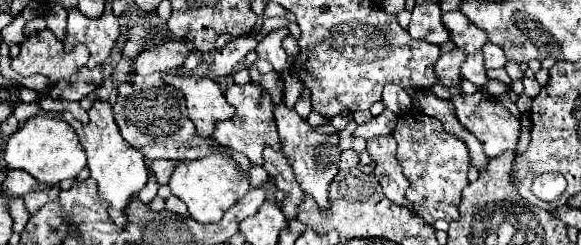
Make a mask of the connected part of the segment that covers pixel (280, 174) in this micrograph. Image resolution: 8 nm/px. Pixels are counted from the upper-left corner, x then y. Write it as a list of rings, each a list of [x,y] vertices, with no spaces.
[[[264,148],[264,170],[274,180],[276,188],[286,192],[286,198],[282,200],[280,208],[282,208],[288,222],[294,220],[298,214],[298,204],[304,200],[304,192],[292,174],[290,162],[286,160],[286,156],[282,152],[276,152],[272,148]]]

